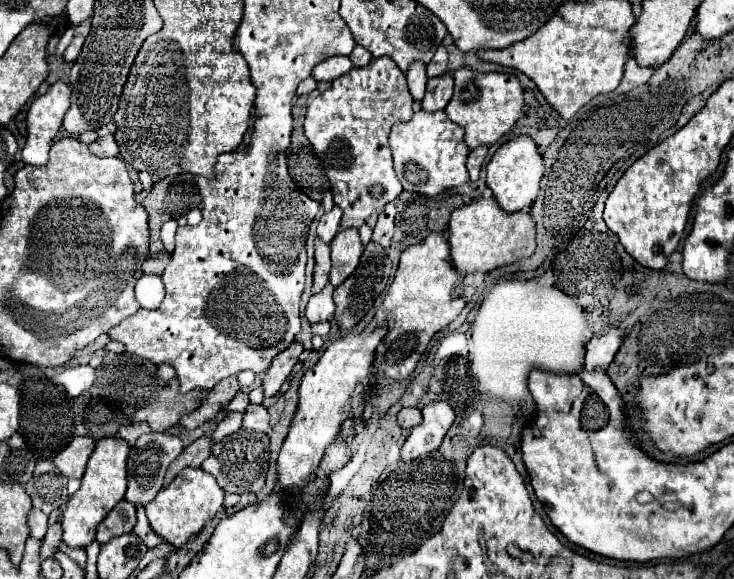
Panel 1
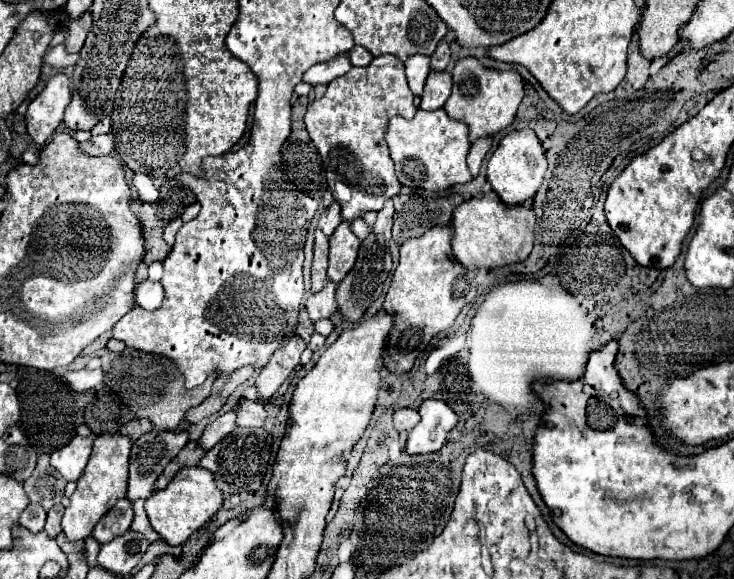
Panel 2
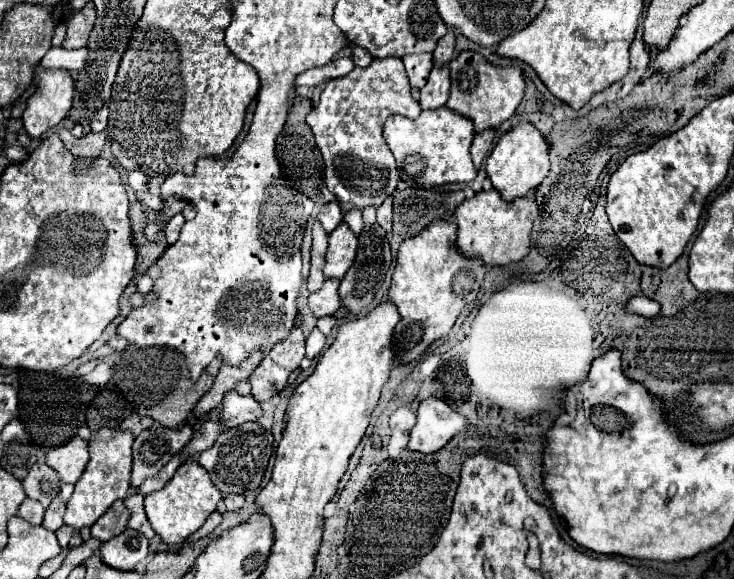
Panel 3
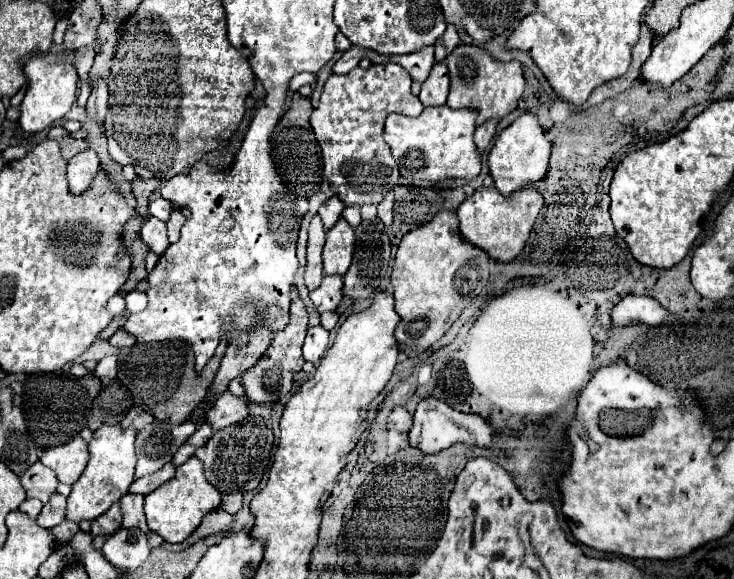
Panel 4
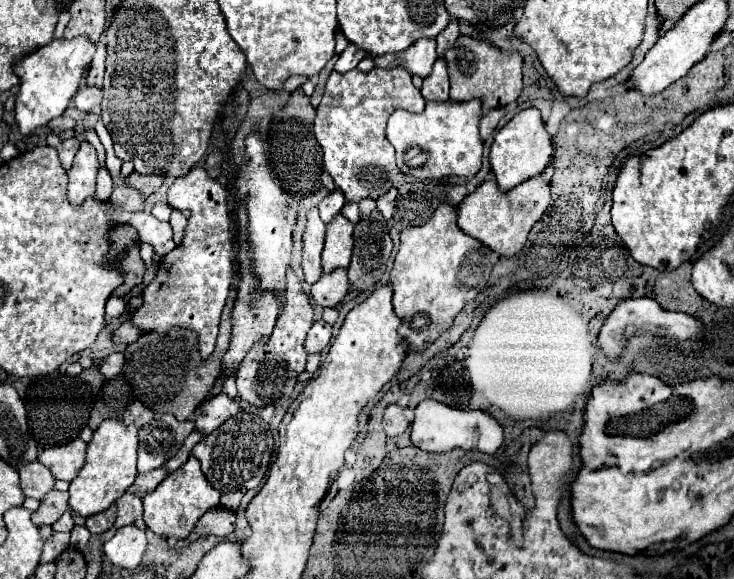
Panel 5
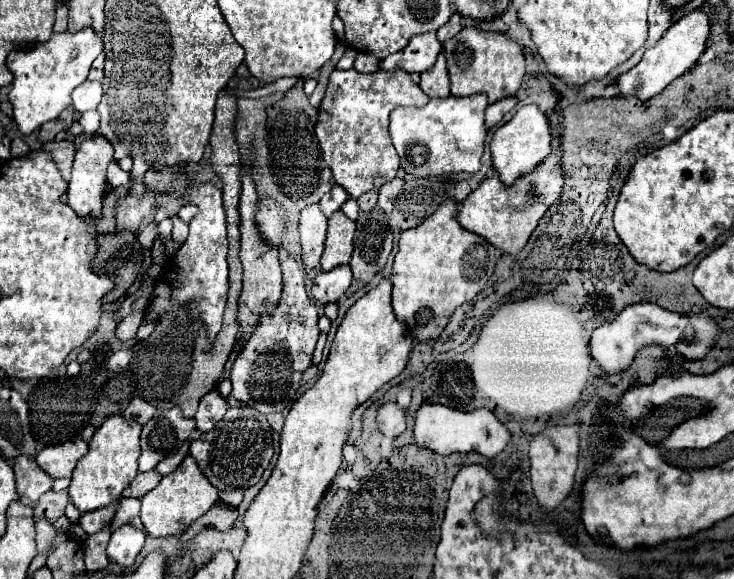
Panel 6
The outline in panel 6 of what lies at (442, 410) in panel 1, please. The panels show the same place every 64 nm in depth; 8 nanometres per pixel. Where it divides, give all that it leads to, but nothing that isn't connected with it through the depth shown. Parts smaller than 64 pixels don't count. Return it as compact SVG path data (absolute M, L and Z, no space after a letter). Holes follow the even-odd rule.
M422 404L416 412L414 422L414 440L420 448L428 448L436 454L454 454L454 452L478 452L488 458L496 456L504 450L504 446L510 442L510 432L506 426L488 410L472 410L472 412L460 412L456 408L448 408L442 404Z

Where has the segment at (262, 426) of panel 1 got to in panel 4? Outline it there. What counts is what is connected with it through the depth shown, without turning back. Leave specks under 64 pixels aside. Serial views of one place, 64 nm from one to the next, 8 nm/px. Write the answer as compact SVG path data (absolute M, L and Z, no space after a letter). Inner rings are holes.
M224 392L216 402L214 406L206 412L206 422L212 424L212 428L220 430L220 428L226 428L230 424L238 424L242 422L244 418L250 416L250 408L248 408L248 398L242 396L234 396L232 392Z

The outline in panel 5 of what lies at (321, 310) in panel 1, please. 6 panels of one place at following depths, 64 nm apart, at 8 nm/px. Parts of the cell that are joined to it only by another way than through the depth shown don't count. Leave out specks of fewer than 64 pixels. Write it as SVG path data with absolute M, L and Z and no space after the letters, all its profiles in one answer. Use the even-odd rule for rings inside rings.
M336 270L330 274L322 274L322 278L312 286L312 300L322 308L336 308L348 292L348 276L346 270Z

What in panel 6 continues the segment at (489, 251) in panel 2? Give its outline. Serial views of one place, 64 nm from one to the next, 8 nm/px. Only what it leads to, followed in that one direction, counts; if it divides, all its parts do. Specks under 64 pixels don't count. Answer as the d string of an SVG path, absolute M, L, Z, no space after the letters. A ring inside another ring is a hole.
M560 104L553 109L555 125L552 128L552 154L530 174L518 178L514 186L504 186L498 176L486 178L462 204L458 212L458 222L464 230L474 232L488 240L494 248L502 250L504 254L518 254L524 244L528 242L532 230L536 228L538 220L544 216L550 204L556 202L562 188L562 148L561 148L561 125L564 119Z

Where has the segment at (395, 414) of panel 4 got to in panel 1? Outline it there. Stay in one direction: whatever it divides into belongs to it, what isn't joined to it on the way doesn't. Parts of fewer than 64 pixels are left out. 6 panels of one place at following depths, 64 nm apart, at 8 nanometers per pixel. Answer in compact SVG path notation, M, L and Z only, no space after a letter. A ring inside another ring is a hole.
M402 408L398 412L398 424L404 428L404 430L410 430L414 426L418 426L422 422L422 412L420 408Z

